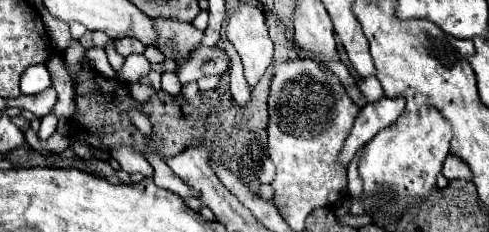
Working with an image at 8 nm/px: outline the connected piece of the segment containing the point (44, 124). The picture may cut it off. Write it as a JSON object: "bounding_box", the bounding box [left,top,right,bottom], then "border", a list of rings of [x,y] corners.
{"bounding_box":[38,114,58,141],"border":[[[49,114],[43,117],[40,123],[40,129],[42,129],[42,131],[38,131],[38,137],[40,137],[42,141],[46,141],[46,139],[56,131],[57,124],[58,118],[55,115]]]}

